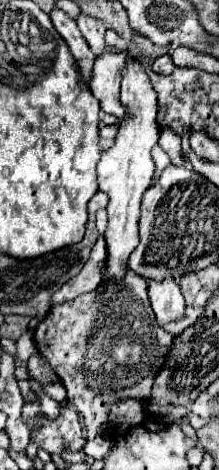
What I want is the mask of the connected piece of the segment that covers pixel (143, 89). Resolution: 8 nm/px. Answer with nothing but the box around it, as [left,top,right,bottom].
[97,58,159,280]

